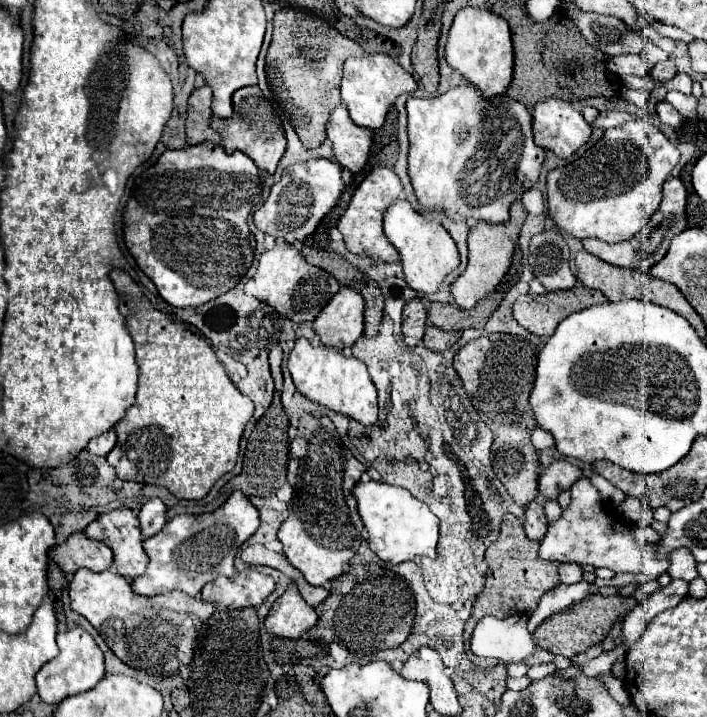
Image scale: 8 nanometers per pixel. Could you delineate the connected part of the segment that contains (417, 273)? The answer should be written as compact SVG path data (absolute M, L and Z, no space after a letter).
M399 200L385 212L385 236L397 248L403 264L403 274L407 284L425 294L435 294L447 274L451 274L459 264L459 252L449 236L449 232L431 220L427 214L419 214L411 208L407 200Z

